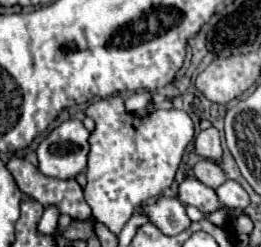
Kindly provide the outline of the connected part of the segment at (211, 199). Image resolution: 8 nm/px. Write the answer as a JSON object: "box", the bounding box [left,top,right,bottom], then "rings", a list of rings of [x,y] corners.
{"box":[178,177,220,213],"rings":[[[186,177],[178,187],[178,199],[184,205],[194,205],[202,213],[212,213],[220,209],[220,201],[216,197],[216,191],[208,185],[200,183],[196,177]]]}

